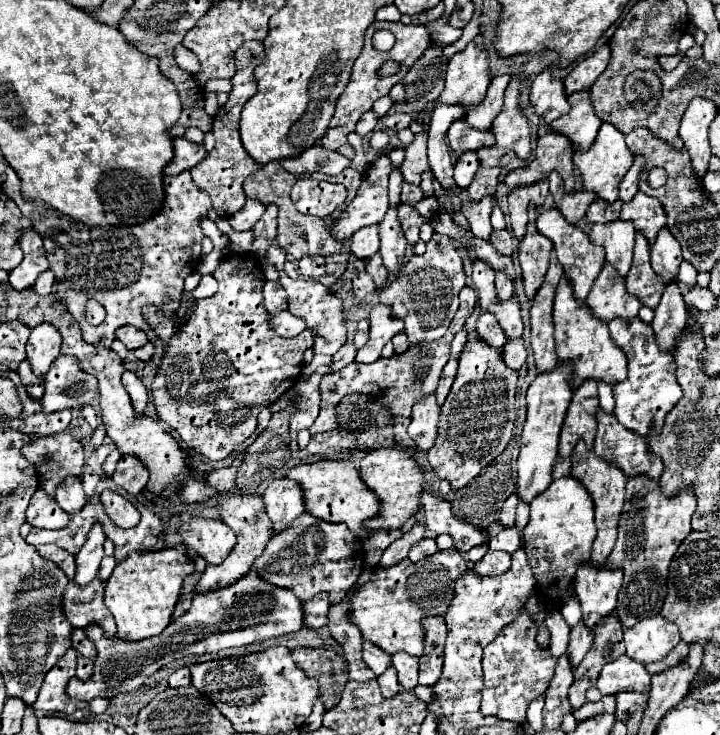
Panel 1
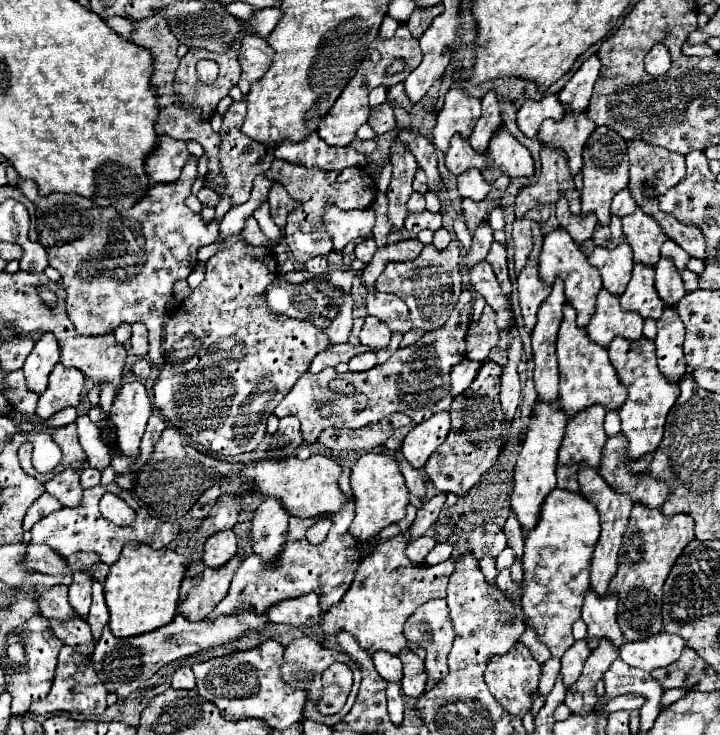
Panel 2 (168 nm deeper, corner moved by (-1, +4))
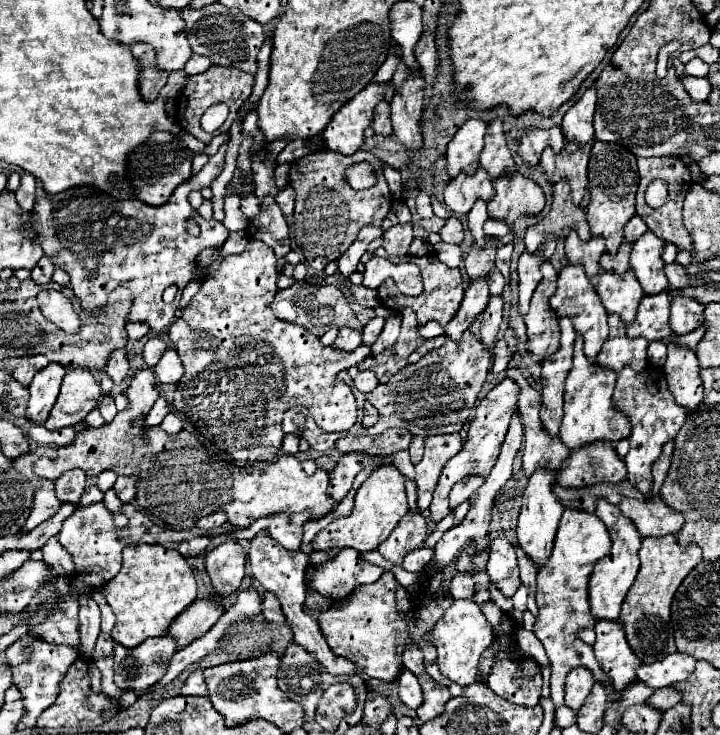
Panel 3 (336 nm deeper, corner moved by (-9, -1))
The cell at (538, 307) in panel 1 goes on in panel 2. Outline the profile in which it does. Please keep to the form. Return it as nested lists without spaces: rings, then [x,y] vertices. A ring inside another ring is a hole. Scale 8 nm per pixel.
[[[557,279],[553,285],[551,295],[545,299],[541,305],[541,311],[537,315],[537,325],[533,329],[533,363],[535,363],[535,389],[537,389],[537,399],[541,403],[553,403],[559,395],[559,371],[557,371],[557,355],[555,355],[555,341],[557,341],[557,331],[563,321],[563,305],[565,305],[565,295],[563,295],[563,283]]]

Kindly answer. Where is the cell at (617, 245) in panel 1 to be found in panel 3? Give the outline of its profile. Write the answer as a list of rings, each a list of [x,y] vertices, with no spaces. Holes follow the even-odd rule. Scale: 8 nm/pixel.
[[[627,270],[625,276],[613,276],[613,272],[599,274],[597,294],[599,294],[605,310],[609,314],[611,312],[619,314],[625,324],[635,320],[639,300],[643,298],[641,284],[637,284],[633,270]]]

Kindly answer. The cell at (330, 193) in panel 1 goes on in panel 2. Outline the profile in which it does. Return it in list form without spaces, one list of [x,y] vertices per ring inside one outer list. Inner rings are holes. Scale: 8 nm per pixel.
[[[333,205],[333,211],[325,211],[325,227],[333,237],[335,251],[343,251],[345,245],[353,239],[365,237],[373,231],[375,225],[375,211],[369,209],[355,209],[355,211],[341,211]]]

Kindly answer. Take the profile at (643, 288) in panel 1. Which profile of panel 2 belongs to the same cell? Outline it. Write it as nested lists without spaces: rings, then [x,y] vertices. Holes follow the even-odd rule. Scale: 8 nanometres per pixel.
[[[635,265],[633,277],[627,285],[627,291],[621,295],[623,311],[639,313],[643,319],[659,319],[663,313],[661,297],[655,291],[655,271],[651,267]]]

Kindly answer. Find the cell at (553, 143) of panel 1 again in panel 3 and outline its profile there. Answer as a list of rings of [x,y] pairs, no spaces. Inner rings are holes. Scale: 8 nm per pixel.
[[[559,180],[553,184],[553,204],[551,212],[537,224],[529,226],[525,232],[525,246],[529,252],[537,252],[539,244],[545,240],[547,234],[555,236],[567,236],[571,230],[577,230],[581,240],[589,240],[589,224],[585,218],[585,210],[581,206],[575,206],[569,192],[569,182]]]

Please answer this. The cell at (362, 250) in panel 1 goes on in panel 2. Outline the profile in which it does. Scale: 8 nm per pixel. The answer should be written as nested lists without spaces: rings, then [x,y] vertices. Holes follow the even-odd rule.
[[[367,239],[367,241],[363,241],[363,243],[359,243],[359,245],[355,247],[355,257],[367,265],[367,263],[373,259],[375,251],[377,251],[375,241],[373,241],[373,239]]]

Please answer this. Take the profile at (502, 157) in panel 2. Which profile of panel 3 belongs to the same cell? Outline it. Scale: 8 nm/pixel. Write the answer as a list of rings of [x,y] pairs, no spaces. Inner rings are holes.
[[[519,170],[503,172],[501,178],[493,180],[493,186],[495,196],[487,204],[489,216],[495,220],[505,220],[509,226],[515,218],[523,214],[539,214],[545,206],[541,186],[533,178],[523,176]]]

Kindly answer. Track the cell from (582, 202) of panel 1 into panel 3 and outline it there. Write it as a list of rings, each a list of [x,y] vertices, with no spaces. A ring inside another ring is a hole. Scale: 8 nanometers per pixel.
[[[569,232],[565,242],[567,260],[585,264],[585,272],[589,278],[599,274],[599,256],[605,252],[605,240],[601,236],[591,236],[591,240],[579,240],[577,232]]]

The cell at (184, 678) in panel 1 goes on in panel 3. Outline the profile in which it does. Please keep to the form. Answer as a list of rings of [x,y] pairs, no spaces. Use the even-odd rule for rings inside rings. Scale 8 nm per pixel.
[[[195,670],[195,672],[185,680],[185,684],[181,686],[181,694],[189,694],[189,696],[207,696],[207,686],[205,686],[203,672],[201,672],[201,670]]]

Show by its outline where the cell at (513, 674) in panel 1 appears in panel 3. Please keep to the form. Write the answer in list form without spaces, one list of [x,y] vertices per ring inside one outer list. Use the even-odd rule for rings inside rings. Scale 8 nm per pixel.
[[[533,658],[501,660],[493,664],[487,684],[505,700],[535,708],[541,698],[541,668]]]

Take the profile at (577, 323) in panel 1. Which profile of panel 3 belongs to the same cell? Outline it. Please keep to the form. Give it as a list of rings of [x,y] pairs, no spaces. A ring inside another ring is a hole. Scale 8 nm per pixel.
[[[581,336],[575,338],[575,352],[573,352],[573,368],[565,382],[565,416],[561,424],[561,440],[567,448],[575,450],[595,440],[621,440],[631,434],[631,422],[625,412],[619,412],[613,402],[613,388],[615,388],[617,374],[611,368],[601,368],[597,362],[589,360],[583,354],[583,340]]]

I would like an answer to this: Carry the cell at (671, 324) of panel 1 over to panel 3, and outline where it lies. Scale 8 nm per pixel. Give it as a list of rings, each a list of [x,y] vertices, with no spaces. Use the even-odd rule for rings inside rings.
[[[677,334],[669,336],[667,342],[667,362],[663,366],[663,372],[667,376],[667,384],[671,394],[675,396],[675,402],[685,406],[687,412],[693,412],[697,404],[703,402],[703,388],[699,378],[699,362],[695,358],[695,352],[689,348],[677,348],[673,340]]]

